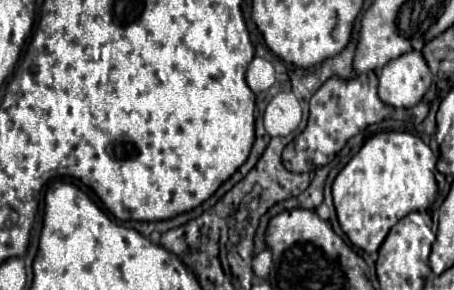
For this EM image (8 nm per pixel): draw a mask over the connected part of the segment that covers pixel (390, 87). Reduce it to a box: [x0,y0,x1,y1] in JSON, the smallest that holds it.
[378,52,432,108]

